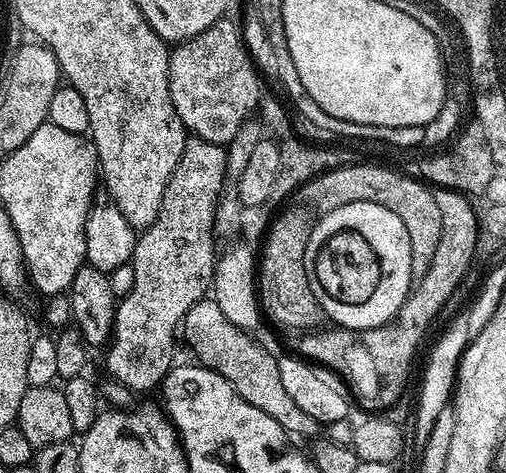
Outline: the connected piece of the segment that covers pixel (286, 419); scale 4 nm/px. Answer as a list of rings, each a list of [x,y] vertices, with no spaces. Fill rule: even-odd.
[[[206,297],[191,307],[181,324],[181,333],[190,349],[195,353],[198,364],[223,375],[239,396],[270,415],[290,436],[318,438],[323,431],[320,421],[304,414],[292,402],[291,395],[284,390],[279,378],[277,357],[259,345],[246,330],[237,329],[227,320],[217,301]]]

